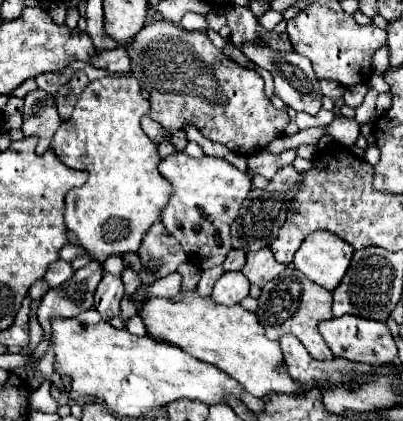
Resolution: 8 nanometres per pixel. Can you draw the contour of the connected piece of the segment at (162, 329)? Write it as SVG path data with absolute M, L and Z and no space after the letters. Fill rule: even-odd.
M188 290L188 292L180 292L178 296L168 298L168 300L166 298L148 298L148 300L144 300L144 304L142 304L138 314L140 314L148 334L160 336L166 342L182 348L192 358L208 362L208 364L220 368L222 372L226 372L228 376L238 380L244 386L244 390L250 392L252 396L262 398L270 390L278 392L278 394L292 394L292 392L298 390L298 384L292 382L292 378L286 372L286 368L280 368L280 364L282 364L280 344L268 340L264 336L264 328L260 326L256 314L244 310L240 304L236 304L236 306L220 306L214 300L210 300L210 296L196 296L196 290Z

